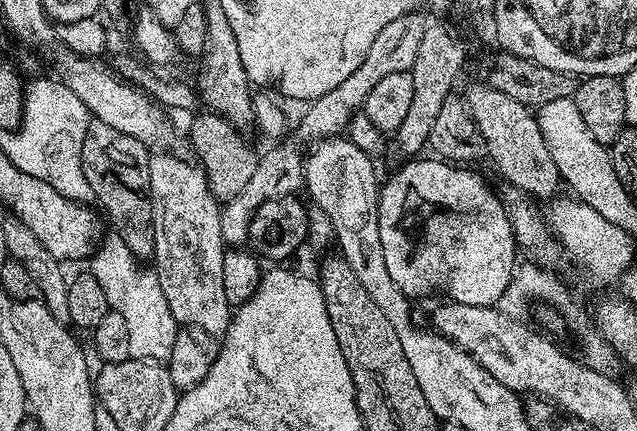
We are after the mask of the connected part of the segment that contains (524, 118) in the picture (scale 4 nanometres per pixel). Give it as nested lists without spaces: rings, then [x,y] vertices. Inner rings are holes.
[[[485,82],[469,85],[465,99],[469,114],[473,122],[477,122],[477,130],[481,130],[481,138],[487,143],[486,155],[489,160],[491,156],[496,170],[504,176],[502,179],[528,197],[554,197],[561,188],[561,179],[541,136],[536,113],[526,104],[517,102],[517,98],[509,98],[509,94],[501,94],[501,90],[493,90],[493,86]]]

